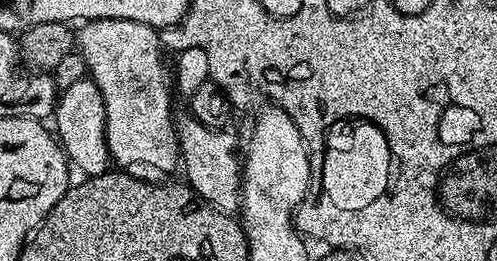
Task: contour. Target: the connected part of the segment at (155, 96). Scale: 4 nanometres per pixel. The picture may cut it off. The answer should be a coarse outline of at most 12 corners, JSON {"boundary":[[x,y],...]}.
{"boundary":[[87,20],[76,49],[119,170],[180,163],[159,32]]}

